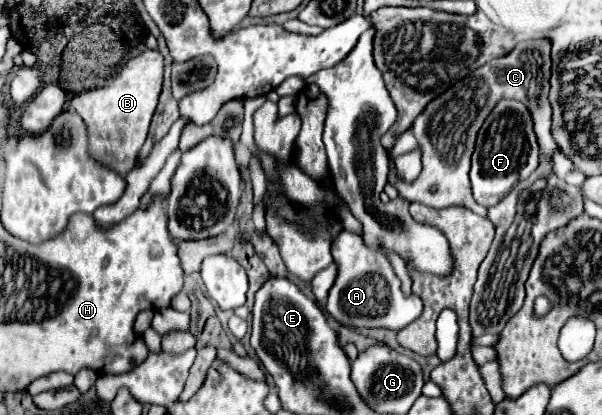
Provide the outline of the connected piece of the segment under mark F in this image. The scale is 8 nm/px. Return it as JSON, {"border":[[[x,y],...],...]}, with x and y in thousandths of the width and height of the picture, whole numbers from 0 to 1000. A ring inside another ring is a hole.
{"border":[[[831,241],[801,299],[784,371],[784,463],[794,492],[827,492],[860,439],[874,434],[894,400],[894,347],[884,313],[884,284],[870,251],[857,241]]]}

